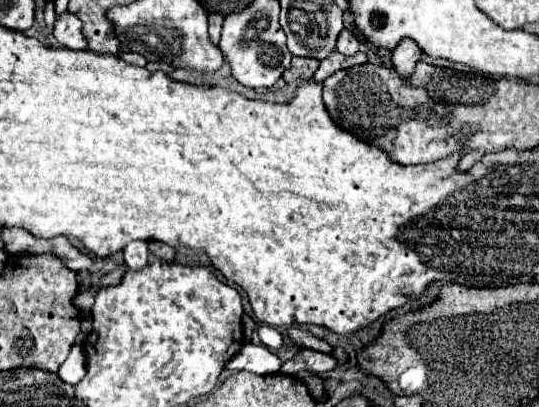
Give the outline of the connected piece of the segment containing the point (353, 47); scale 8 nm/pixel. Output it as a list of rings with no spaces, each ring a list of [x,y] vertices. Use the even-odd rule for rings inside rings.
[[[344,28],[336,42],[336,50],[342,54],[356,54],[359,51],[359,39],[357,35]]]

